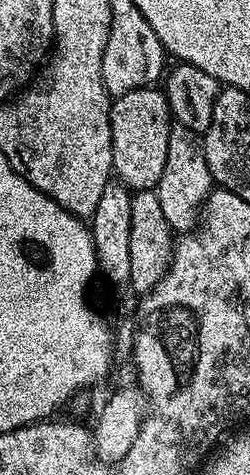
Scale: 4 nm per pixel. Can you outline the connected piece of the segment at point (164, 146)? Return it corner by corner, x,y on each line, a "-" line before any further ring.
158,86
141,87
138,91
114,96
111,104
111,144
113,171
118,182
135,191
145,191
158,184
165,169
165,153
169,153
172,126
166,94

